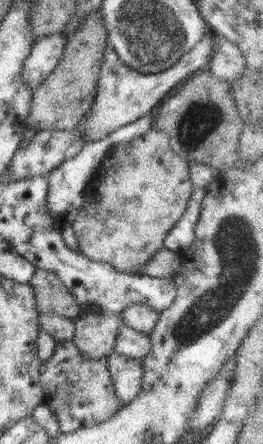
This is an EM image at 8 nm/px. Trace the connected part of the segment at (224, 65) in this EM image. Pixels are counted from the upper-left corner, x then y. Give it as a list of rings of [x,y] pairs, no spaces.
[[[218,36],[213,44],[213,56],[207,70],[230,85],[237,82],[247,72],[246,61],[239,48]]]

